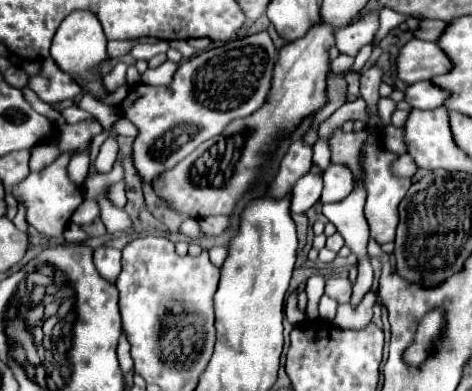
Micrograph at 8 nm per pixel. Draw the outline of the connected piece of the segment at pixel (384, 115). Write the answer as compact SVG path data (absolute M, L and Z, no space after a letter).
M379 99L379 117L385 125L389 125L389 117L395 111L395 103L389 99Z

